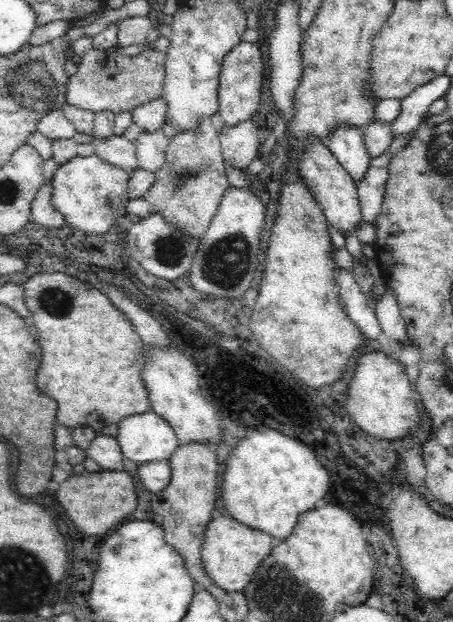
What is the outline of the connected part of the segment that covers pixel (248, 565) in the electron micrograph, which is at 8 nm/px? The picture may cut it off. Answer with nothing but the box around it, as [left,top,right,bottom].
[201,514,272,593]

